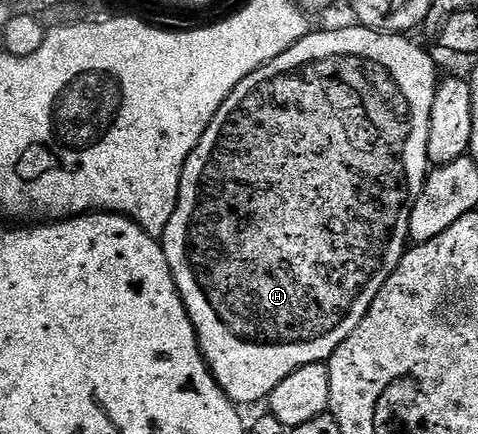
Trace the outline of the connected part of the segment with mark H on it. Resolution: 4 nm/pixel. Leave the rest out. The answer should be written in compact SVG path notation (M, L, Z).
M353 28L326 29L323 33L317 33L317 31L307 33L305 37L302 37L292 47L288 47L288 51L284 51L276 59L268 62L267 65L261 65L255 73L245 77L232 90L228 95L228 99L224 99L220 111L216 111L216 115L212 119L212 123L204 131L200 143L196 143L192 155L188 155L188 159L184 163L176 211L172 215L164 235L160 238L160 244L166 253L168 267L174 276L178 293L182 296L182 302L188 311L190 322L194 324L202 358L205 359L206 365L210 368L210 374L214 376L216 383L230 396L231 401L239 407L254 405L257 401L265 402L269 398L270 392L280 383L284 383L284 379L288 379L288 375L292 375L292 371L296 371L305 365L329 362L330 356L336 351L336 347L340 347L340 343L344 343L344 339L348 339L348 335L352 335L352 331L356 331L360 319L364 319L368 307L374 302L374 296L378 293L380 282L387 281L390 278L390 273L400 263L402 254L408 248L410 206L416 203L416 199L422 193L422 184L426 182L428 176L428 162L426 159L428 153L428 123L432 115L432 99L434 98L434 90L438 87L440 72L438 73L437 67L434 66L433 59L420 46L413 45L409 41L411 39L409 36L397 33L380 33L377 29Z

